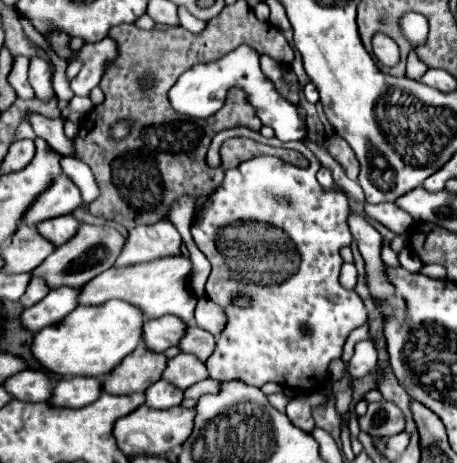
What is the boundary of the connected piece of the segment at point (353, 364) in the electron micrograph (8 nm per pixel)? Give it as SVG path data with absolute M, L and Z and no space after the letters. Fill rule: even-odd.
M362 340L356 344L356 352L352 356L352 360L348 362L348 372L352 378L362 378L366 374L370 374L376 368L378 362L378 350L374 346L372 340Z

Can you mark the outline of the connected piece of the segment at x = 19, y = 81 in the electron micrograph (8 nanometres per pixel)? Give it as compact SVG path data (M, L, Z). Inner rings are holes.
M16 56L14 64L12 64L12 70L8 74L8 82L20 98L32 98L34 96L34 90L28 84L26 72L28 72L28 58L26 56Z

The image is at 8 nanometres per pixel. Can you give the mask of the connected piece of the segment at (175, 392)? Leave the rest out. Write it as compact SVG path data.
M158 380L154 382L148 390L146 390L146 406L150 408L158 408L158 410L164 410L164 408L172 408L172 406L178 406L182 402L182 390L180 388L174 388L172 384L166 384L164 380Z

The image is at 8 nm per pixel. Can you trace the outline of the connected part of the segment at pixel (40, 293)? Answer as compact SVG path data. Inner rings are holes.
M30 280L24 296L20 298L20 304L22 304L22 308L30 308L36 302L40 302L46 294L48 294L48 290L46 290L46 284L42 284L42 280Z

